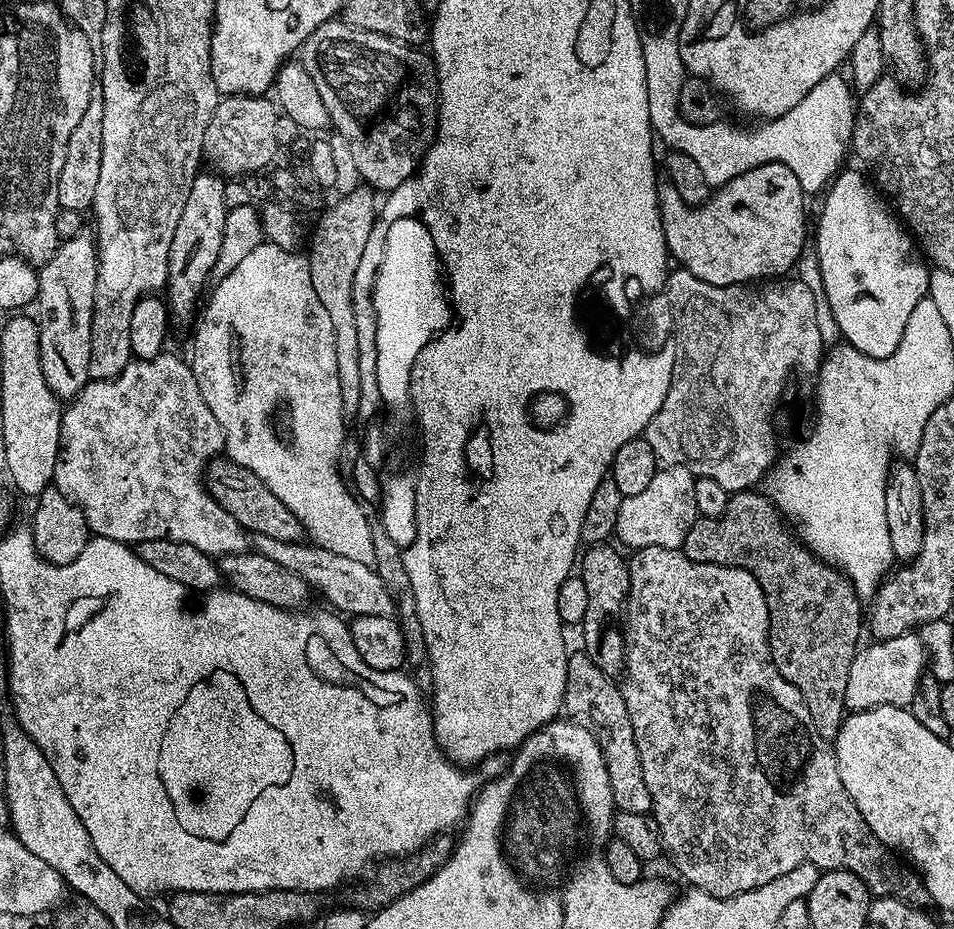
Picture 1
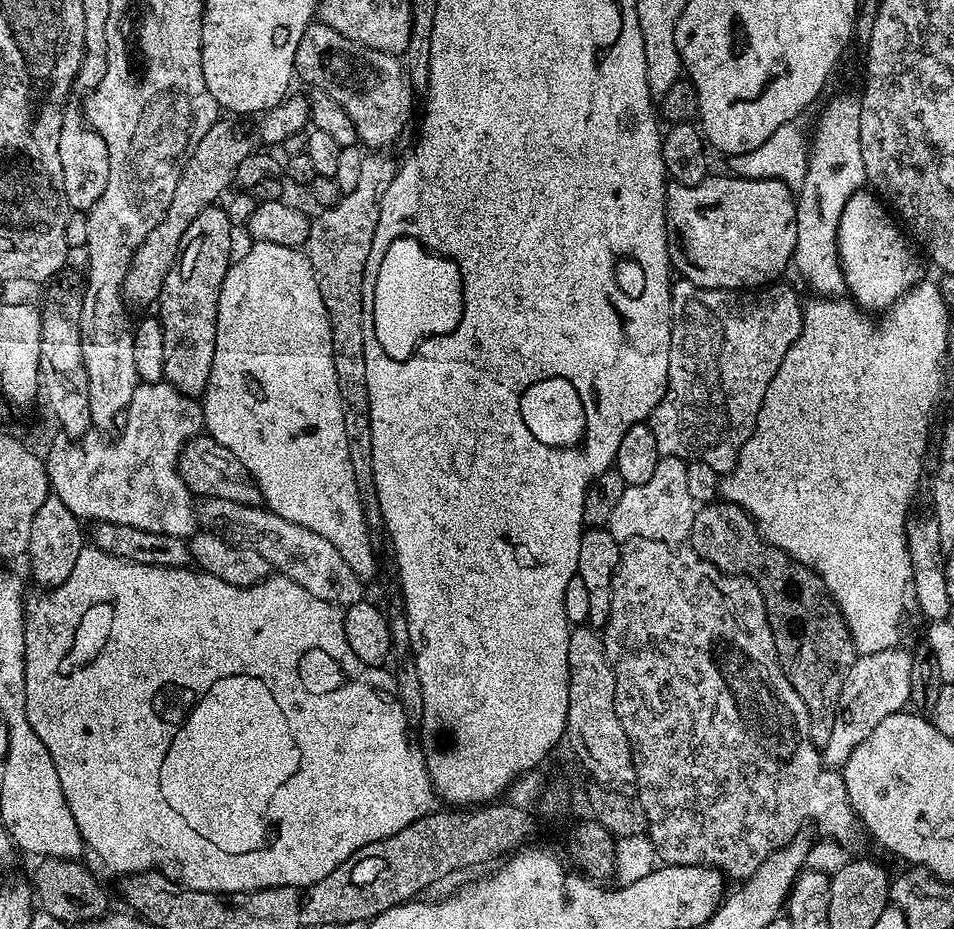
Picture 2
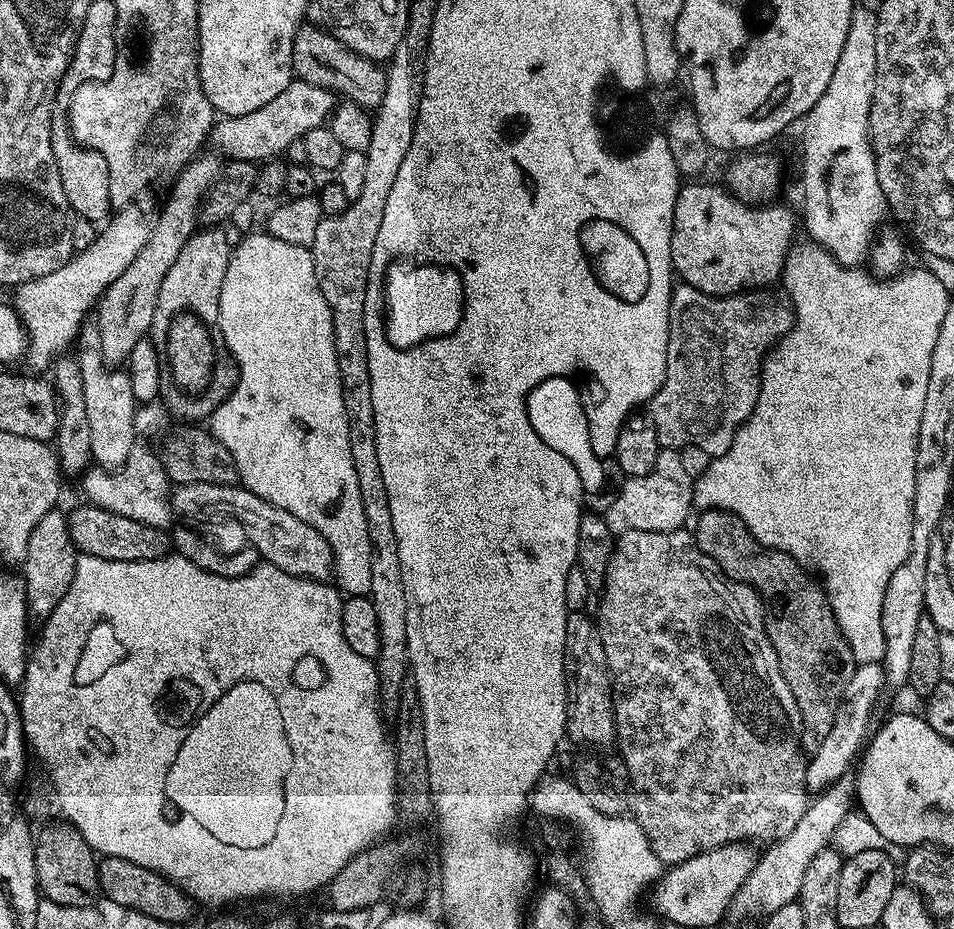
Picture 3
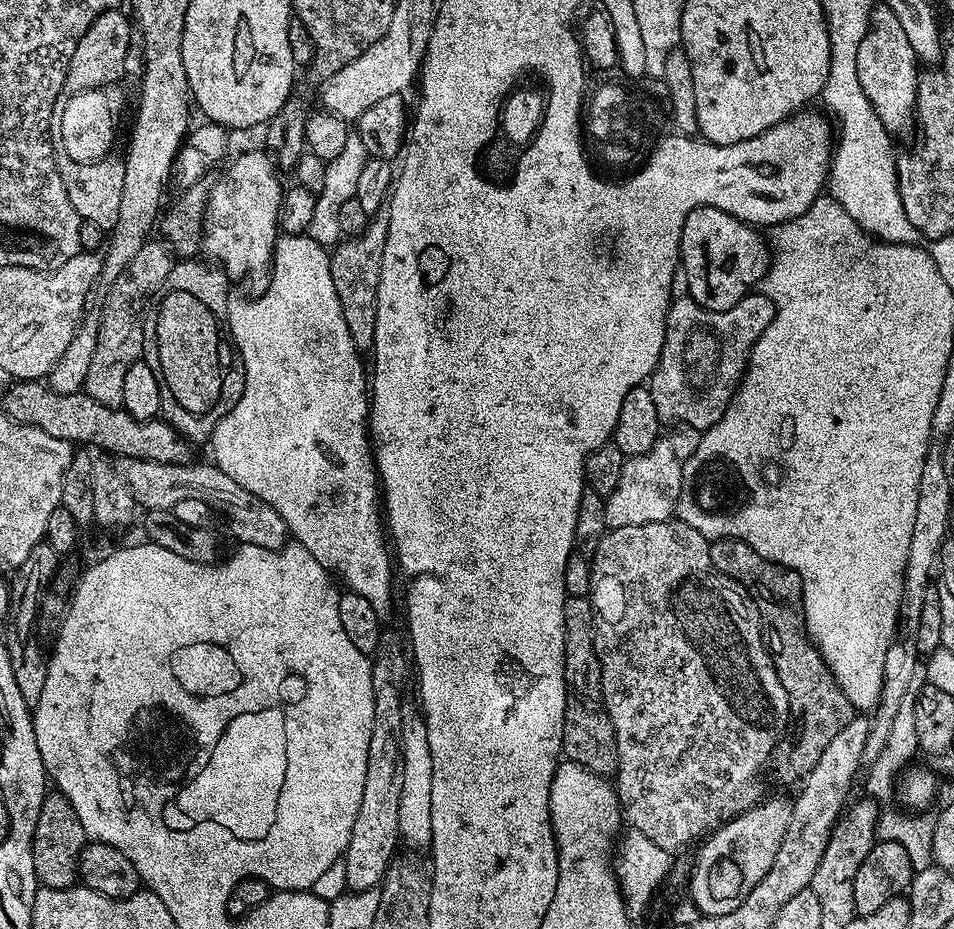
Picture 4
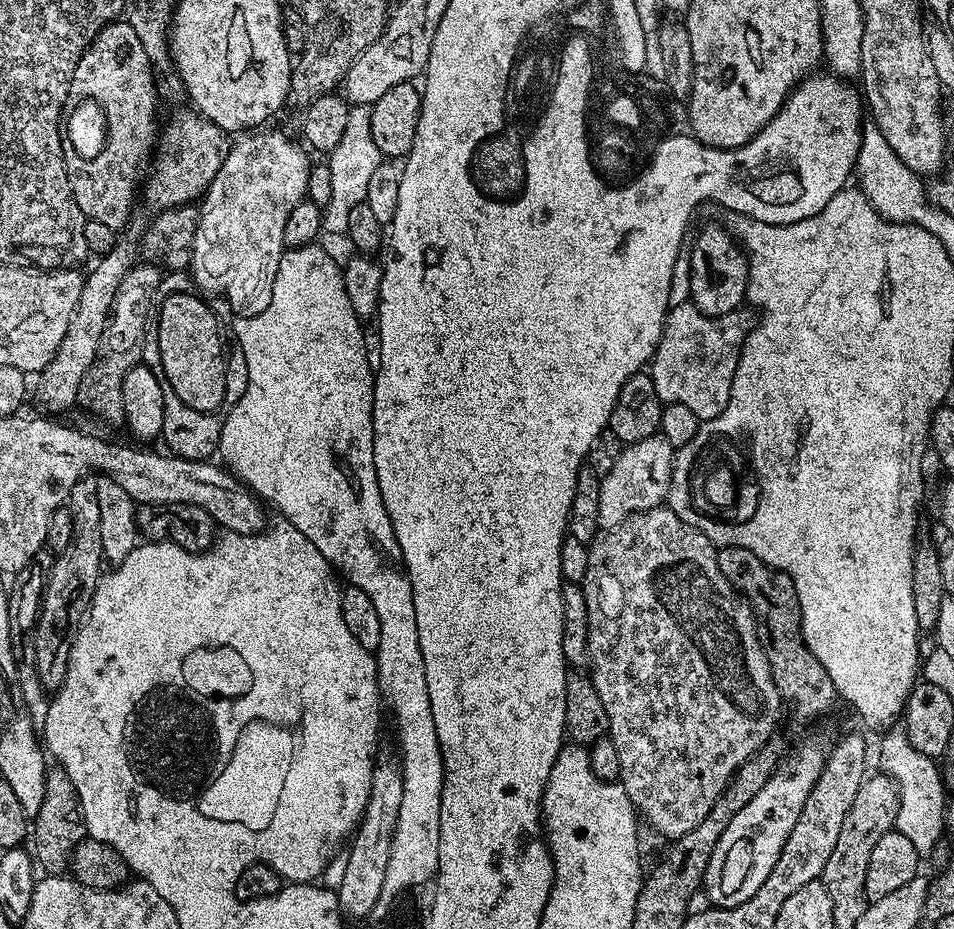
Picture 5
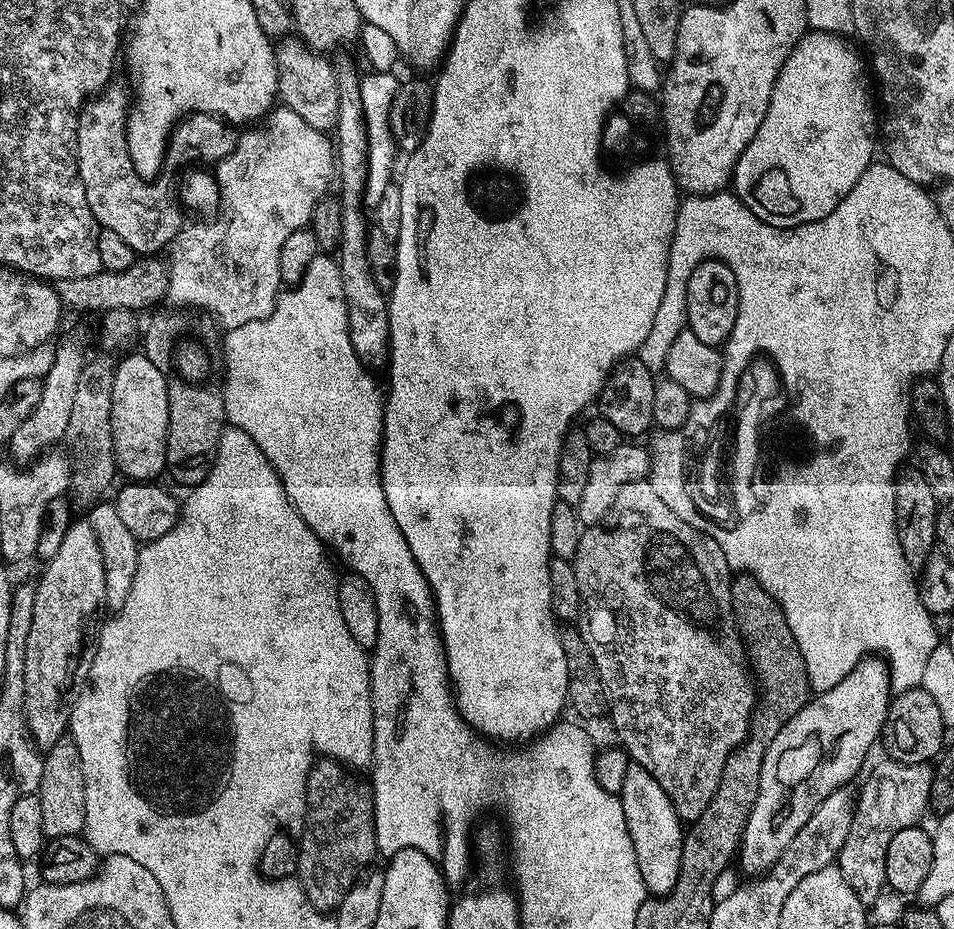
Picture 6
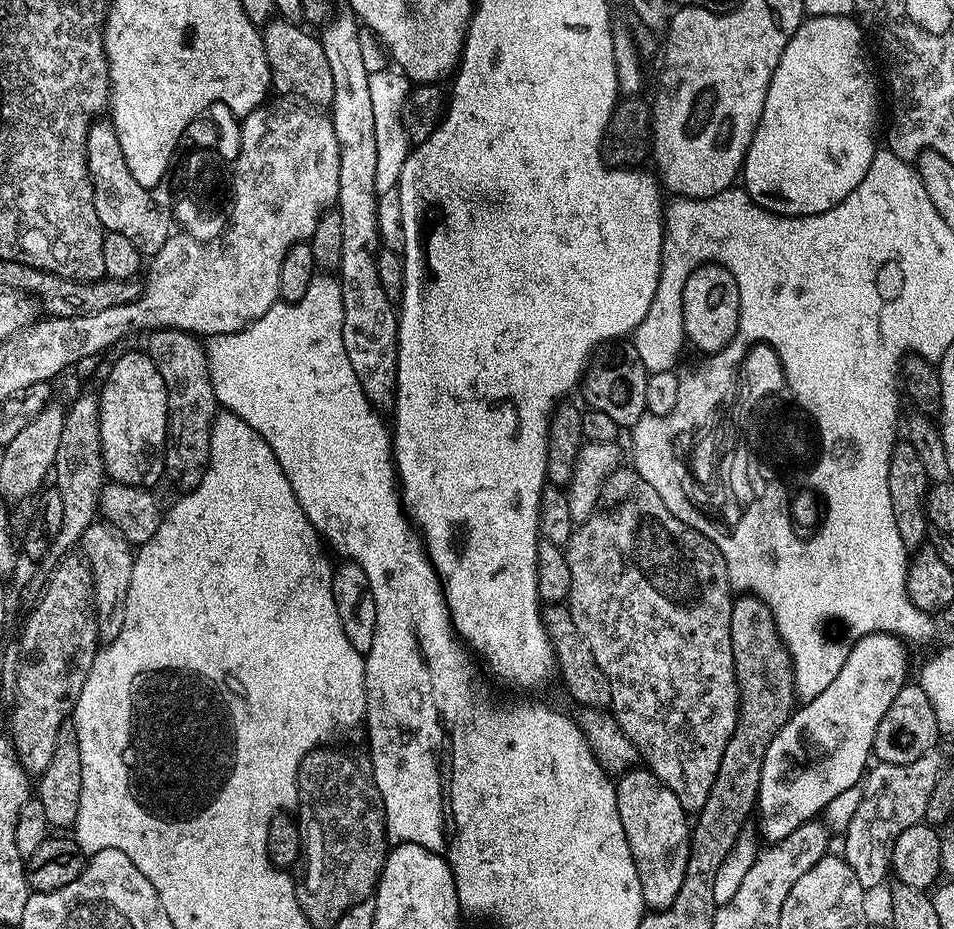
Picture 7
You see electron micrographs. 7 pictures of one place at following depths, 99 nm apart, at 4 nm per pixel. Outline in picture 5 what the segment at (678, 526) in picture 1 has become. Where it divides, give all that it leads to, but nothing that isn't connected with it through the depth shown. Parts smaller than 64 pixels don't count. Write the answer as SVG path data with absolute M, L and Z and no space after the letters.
M660 434L646 438L637 444L627 445L621 451L618 462L614 462L609 472L603 473L598 506L601 510L608 510L608 508L643 510L657 507L668 495L668 483L672 480L673 455L673 446Z

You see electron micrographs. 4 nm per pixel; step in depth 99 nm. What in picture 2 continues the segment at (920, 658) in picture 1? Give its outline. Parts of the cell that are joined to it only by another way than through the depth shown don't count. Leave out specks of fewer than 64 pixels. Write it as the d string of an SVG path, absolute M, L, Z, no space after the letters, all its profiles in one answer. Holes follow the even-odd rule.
M897 646L894 648L887 648L886 650L878 650L874 654L866 654L865 656L857 655L855 659L852 661L852 665L850 666L850 674L846 674L846 682L842 682L842 694L840 696L835 697L834 704L836 704L836 713L832 716L832 729L828 732L828 741L825 744L822 744L822 759L825 765L828 766L842 766L847 760L850 758L850 754L859 746L859 744L864 741L868 737L868 734L874 730L874 726L876 725L877 718L883 716L892 716L896 712L905 711L909 707L910 704L910 666L912 665L912 652L906 650L903 652L903 647ZM863 712L869 712L870 715L868 717L863 716Z

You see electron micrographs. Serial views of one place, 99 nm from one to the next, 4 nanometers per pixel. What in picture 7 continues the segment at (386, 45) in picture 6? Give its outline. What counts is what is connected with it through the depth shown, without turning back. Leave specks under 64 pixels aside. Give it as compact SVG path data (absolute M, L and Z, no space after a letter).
M363 27L360 31L364 62L369 74L371 109L374 110L374 135L378 163L374 174L377 193L388 191L400 183L402 166L410 151L408 127L404 124L404 107L410 99L410 81L399 68L388 66L387 57L374 32Z

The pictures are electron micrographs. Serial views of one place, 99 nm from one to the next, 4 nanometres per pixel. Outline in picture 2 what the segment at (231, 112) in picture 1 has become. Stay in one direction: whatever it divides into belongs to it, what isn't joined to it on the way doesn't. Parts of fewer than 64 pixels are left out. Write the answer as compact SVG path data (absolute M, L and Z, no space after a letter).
M228 118L217 119L215 124L206 130L206 134L198 142L198 146L184 163L178 188L170 202L170 210L154 230L141 242L132 256L132 264L124 279L124 298L129 305L152 304L155 305L160 298L160 291L164 285L166 274L180 259L184 235L190 230L190 222L202 214L202 210L215 205L216 200L228 187L233 187L235 170L242 160L254 151L254 145L240 133L240 128Z

